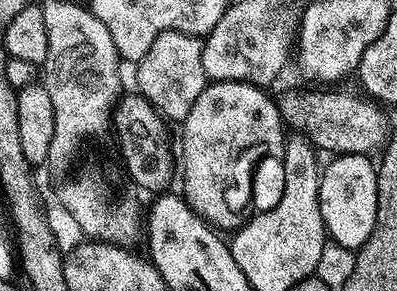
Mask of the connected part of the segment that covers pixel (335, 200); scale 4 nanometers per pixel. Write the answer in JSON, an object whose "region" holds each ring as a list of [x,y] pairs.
{"region":[[[341,153],[333,156],[327,166],[323,166],[320,174],[320,210],[324,220],[324,232],[342,247],[353,251],[361,249],[374,229],[374,219],[378,215],[378,179],[377,166],[371,156],[362,153]]]}

